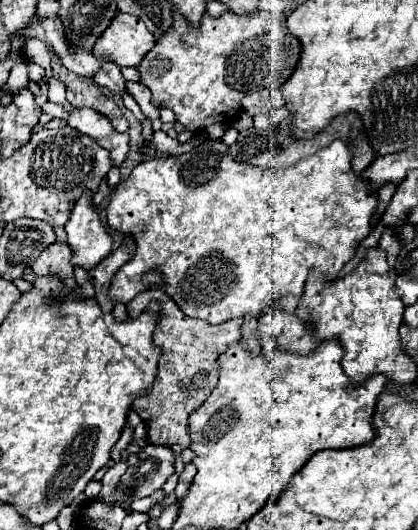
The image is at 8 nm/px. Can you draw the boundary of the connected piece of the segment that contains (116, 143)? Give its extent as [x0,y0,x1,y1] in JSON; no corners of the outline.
[67,107,129,165]

